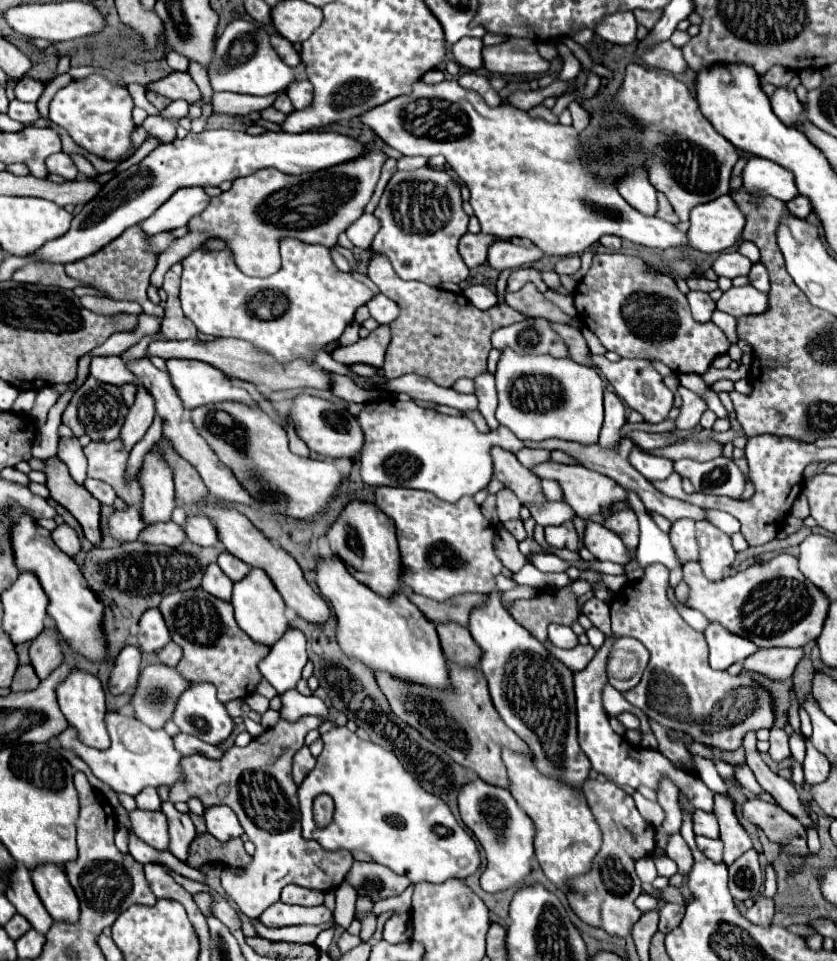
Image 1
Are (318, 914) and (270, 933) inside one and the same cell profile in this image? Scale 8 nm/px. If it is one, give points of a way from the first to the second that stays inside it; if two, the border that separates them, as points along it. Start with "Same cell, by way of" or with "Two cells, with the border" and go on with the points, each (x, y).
Two cells, with the border (258, 919), (268, 928), (320, 925), (329, 922), (329, 919), (333, 919)

